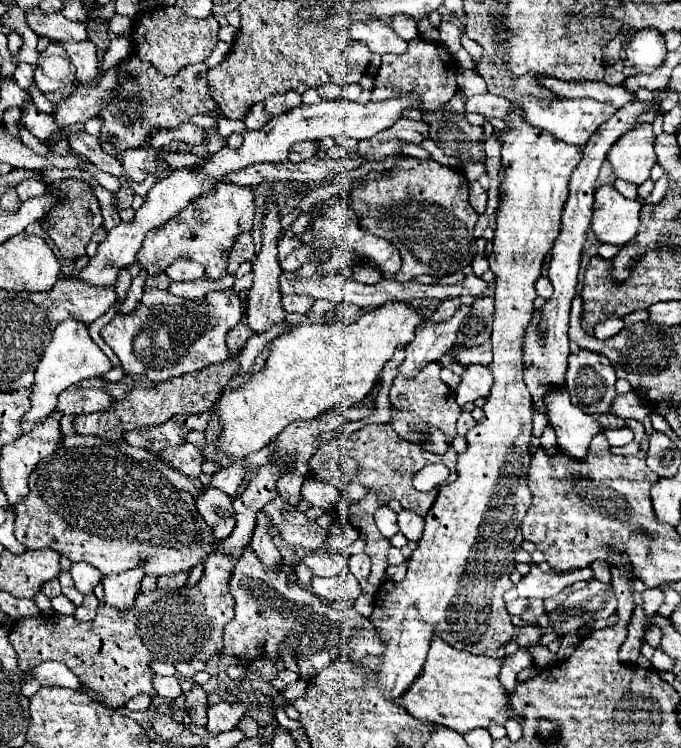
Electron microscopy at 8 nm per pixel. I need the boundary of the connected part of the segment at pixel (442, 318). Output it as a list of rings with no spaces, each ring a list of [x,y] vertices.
[[[446,298],[446,300],[440,302],[440,306],[432,312],[430,320],[434,320],[434,322],[446,322],[446,320],[450,320],[450,316],[458,310],[458,306],[460,306],[460,298]]]

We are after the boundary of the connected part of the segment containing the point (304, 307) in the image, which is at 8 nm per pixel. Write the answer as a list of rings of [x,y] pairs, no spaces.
[[[288,294],[282,296],[282,306],[286,312],[298,312],[298,314],[306,314],[312,308],[314,300],[304,296],[304,294]]]

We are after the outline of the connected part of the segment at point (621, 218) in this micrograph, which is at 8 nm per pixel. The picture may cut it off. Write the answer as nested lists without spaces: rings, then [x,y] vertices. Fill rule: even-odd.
[[[612,184],[600,186],[594,194],[592,214],[592,230],[596,238],[604,244],[628,244],[638,232],[640,208],[640,200],[624,198]]]

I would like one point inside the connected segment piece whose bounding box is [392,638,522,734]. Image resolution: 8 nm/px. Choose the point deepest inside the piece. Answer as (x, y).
(461, 690)

